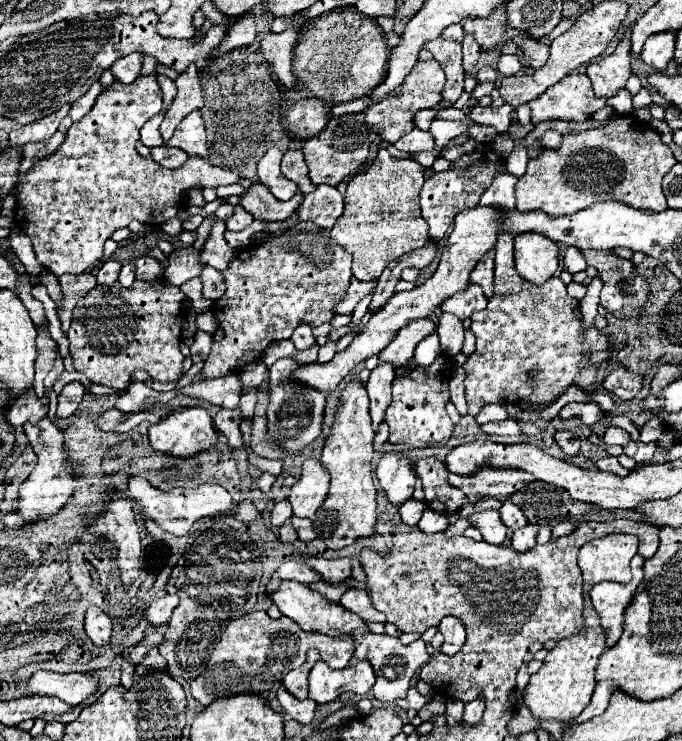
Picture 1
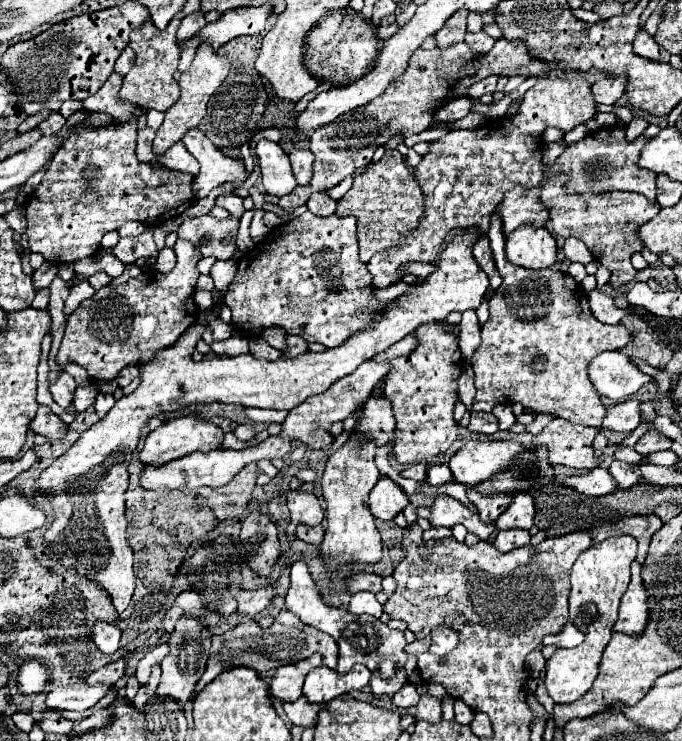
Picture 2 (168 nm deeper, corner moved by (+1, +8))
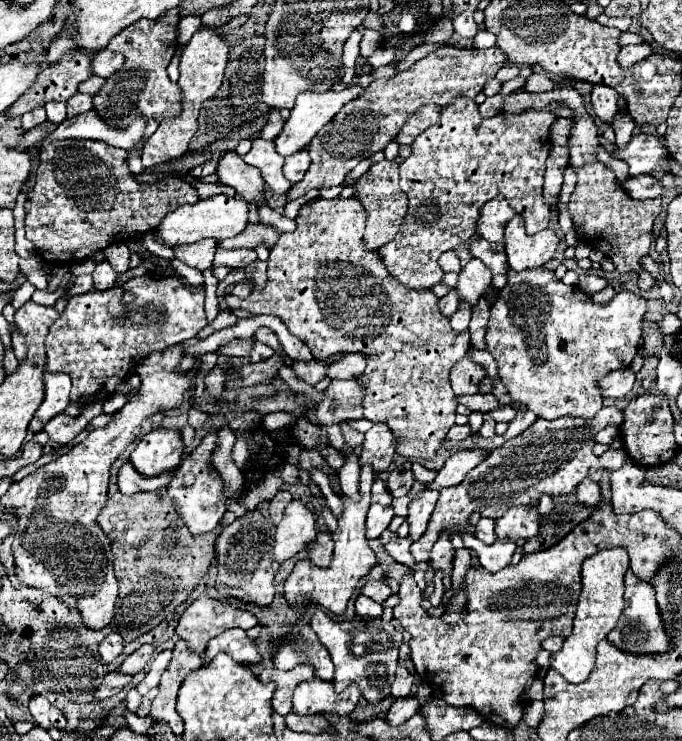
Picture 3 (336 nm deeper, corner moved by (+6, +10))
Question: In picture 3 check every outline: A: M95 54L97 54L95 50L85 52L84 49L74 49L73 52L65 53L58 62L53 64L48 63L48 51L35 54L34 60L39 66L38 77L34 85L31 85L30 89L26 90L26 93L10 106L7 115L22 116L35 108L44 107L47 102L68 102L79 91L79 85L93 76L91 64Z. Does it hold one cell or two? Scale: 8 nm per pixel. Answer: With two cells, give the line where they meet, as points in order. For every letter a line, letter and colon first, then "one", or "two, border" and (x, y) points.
A: one

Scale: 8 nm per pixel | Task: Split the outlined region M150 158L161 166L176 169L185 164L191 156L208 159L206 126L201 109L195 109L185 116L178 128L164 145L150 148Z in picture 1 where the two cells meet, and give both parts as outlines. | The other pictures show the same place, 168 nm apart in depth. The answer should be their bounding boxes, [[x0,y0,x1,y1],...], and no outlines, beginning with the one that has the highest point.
[[164,109,208,159],[150,145,189,169]]

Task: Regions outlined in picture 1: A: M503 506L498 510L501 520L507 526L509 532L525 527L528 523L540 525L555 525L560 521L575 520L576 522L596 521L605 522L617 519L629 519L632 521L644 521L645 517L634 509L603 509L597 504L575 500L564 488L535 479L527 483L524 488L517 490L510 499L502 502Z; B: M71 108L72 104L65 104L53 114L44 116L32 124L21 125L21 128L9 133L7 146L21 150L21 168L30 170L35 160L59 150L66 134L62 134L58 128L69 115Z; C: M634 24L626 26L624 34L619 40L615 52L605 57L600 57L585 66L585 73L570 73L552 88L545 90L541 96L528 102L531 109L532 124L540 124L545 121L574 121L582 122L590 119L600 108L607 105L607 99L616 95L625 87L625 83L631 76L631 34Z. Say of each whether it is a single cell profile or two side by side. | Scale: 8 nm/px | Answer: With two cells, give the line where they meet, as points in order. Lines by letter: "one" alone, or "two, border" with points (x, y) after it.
A: two, border (510, 498), (522, 511), (528, 522)
B: two, border (58, 131), (43, 142), (30, 142), (20, 149)
C: two, border (585, 72), (585, 75), (591, 82), (594, 93), (597, 96), (605, 96), (607, 98)

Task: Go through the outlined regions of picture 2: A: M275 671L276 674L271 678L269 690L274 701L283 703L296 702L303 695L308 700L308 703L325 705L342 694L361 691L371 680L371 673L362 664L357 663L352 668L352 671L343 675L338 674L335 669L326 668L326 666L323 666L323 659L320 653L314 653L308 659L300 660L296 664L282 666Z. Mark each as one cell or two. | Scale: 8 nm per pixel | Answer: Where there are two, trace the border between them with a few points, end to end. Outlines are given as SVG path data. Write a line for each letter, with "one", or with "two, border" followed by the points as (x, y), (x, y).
A: two, border (322, 665), (314, 667), (305, 676), (302, 684), (303, 694)

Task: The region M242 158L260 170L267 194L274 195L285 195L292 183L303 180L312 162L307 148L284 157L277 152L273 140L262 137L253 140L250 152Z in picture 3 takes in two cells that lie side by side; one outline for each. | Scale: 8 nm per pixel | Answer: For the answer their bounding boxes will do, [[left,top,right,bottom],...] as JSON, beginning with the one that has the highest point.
[[242,138,292,195],[284,148,311,183]]

